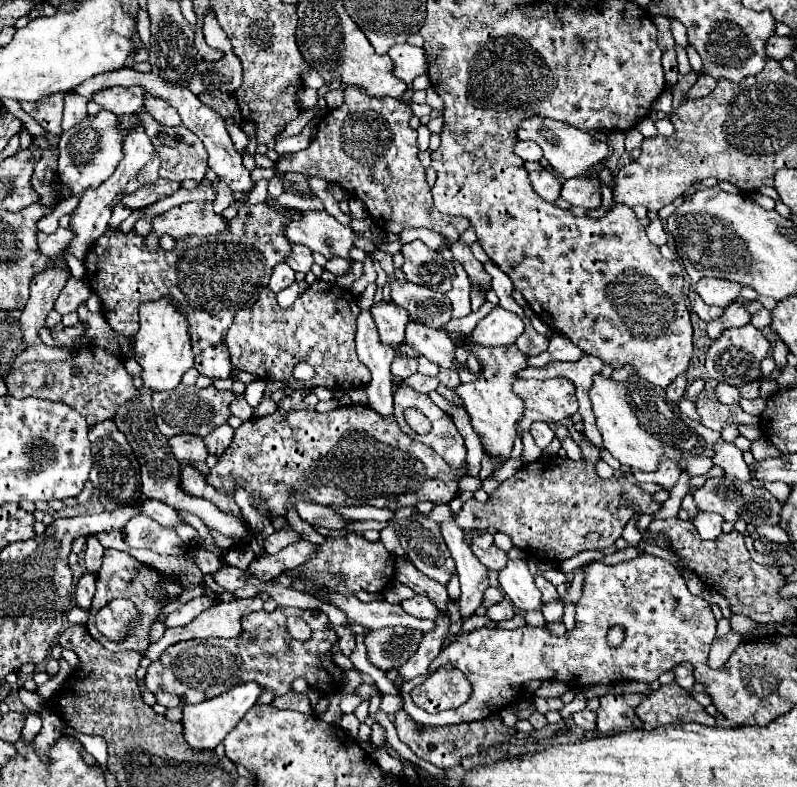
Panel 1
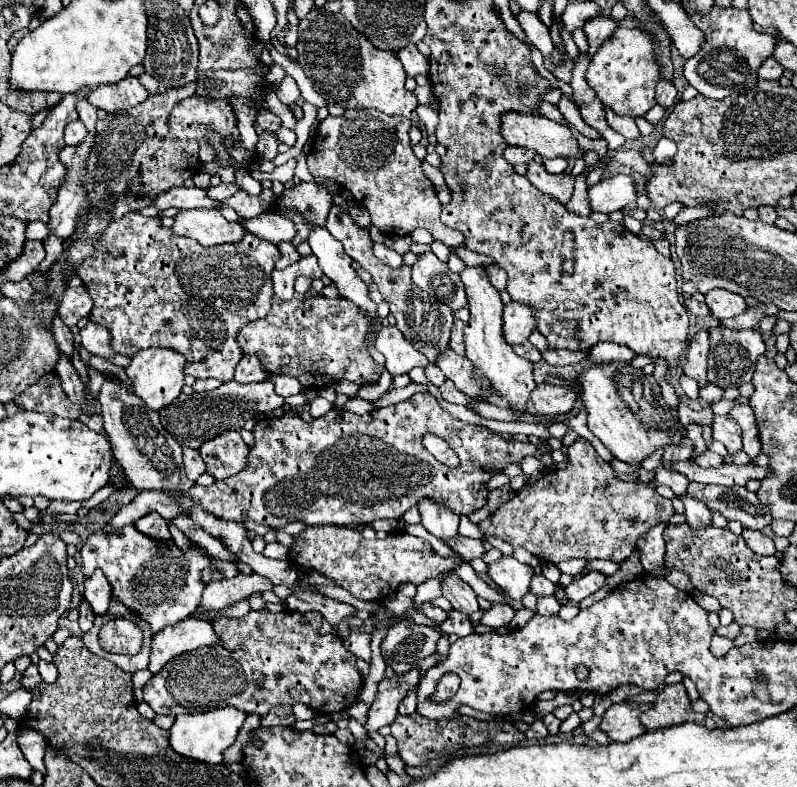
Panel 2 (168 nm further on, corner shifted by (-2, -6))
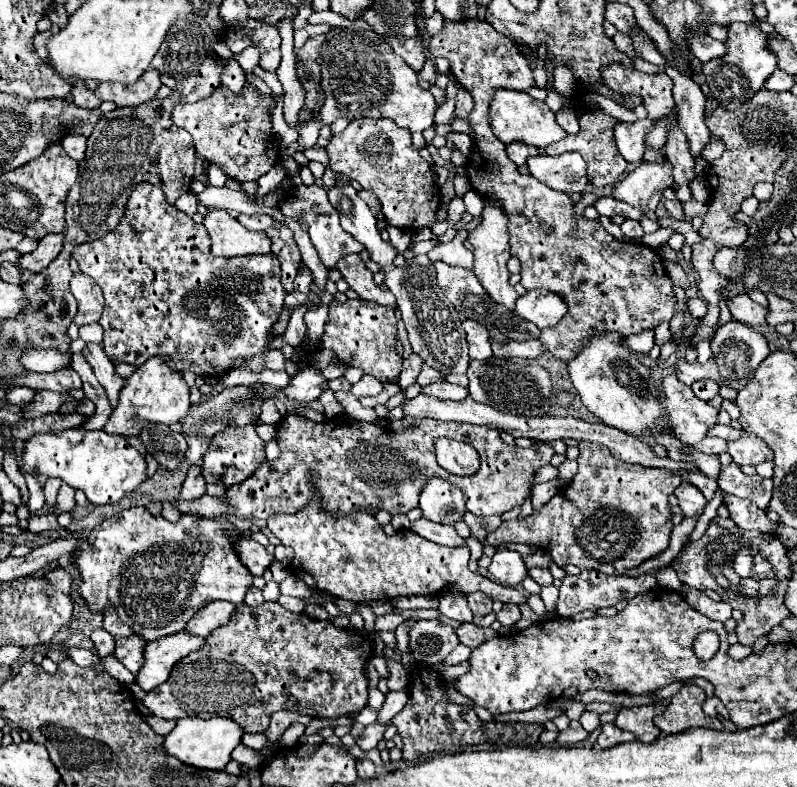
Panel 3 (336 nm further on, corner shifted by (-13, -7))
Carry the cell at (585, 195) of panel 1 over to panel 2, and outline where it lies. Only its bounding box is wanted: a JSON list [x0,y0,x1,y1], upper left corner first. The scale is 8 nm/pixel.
[589,175,635,213]

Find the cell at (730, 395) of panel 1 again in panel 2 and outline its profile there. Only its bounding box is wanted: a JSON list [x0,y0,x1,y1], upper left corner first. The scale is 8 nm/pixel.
[699,383,723,403]

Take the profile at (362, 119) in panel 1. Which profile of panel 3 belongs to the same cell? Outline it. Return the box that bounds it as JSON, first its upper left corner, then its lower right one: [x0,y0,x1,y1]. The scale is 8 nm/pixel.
[322,118,440,230]

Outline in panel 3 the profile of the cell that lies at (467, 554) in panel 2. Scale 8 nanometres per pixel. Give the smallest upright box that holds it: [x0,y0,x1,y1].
[410,518,466,546]

